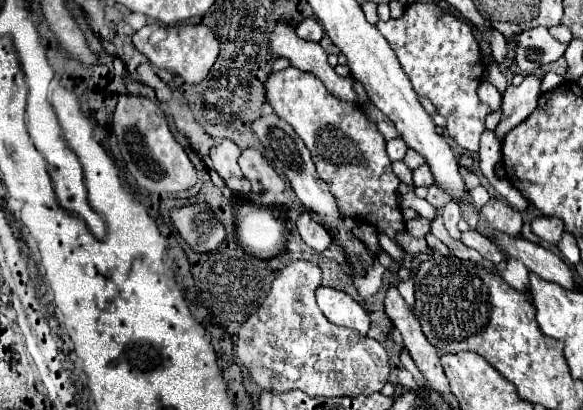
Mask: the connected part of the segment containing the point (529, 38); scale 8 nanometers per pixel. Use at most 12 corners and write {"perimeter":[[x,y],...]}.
{"perimeter":[[546,27],[516,35],[514,57],[524,73],[560,59],[566,43]]}

